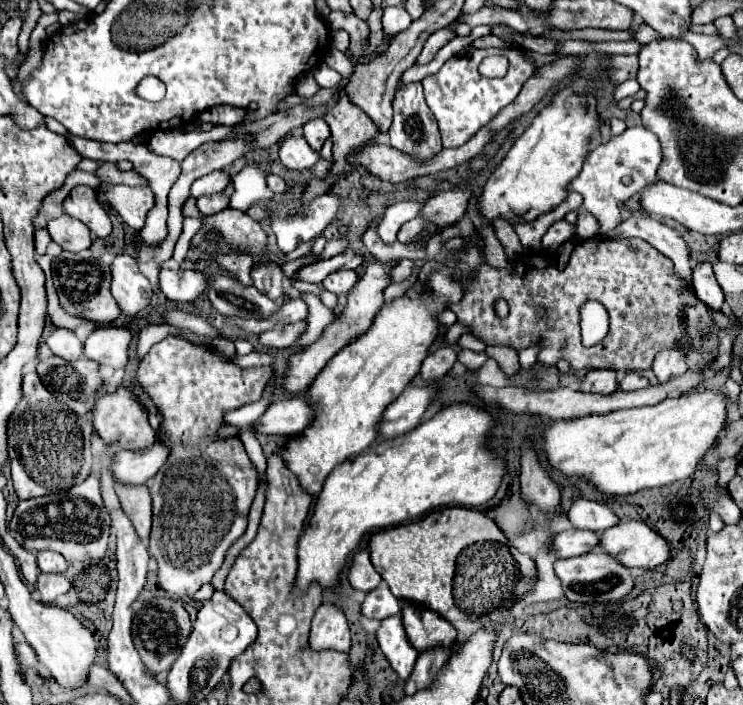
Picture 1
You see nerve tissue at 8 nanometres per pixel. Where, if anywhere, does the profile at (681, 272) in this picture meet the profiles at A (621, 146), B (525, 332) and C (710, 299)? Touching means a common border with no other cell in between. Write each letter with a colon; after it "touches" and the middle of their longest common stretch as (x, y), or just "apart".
A: touches (616, 226)
B: touches (658, 251)
C: touches (691, 278)

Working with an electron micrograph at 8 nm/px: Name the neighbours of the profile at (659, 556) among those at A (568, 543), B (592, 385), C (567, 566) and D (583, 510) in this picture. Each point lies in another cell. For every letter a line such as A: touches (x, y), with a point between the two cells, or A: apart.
A: touches (598, 542)
B: apart
C: touches (614, 557)
D: touches (610, 527)

